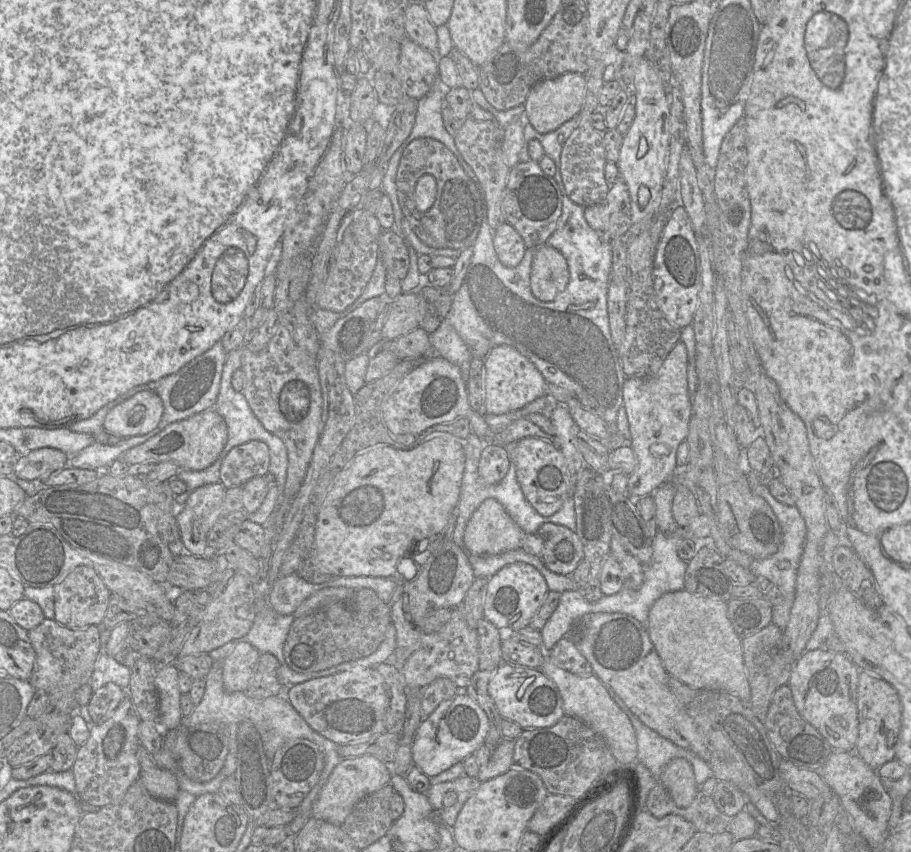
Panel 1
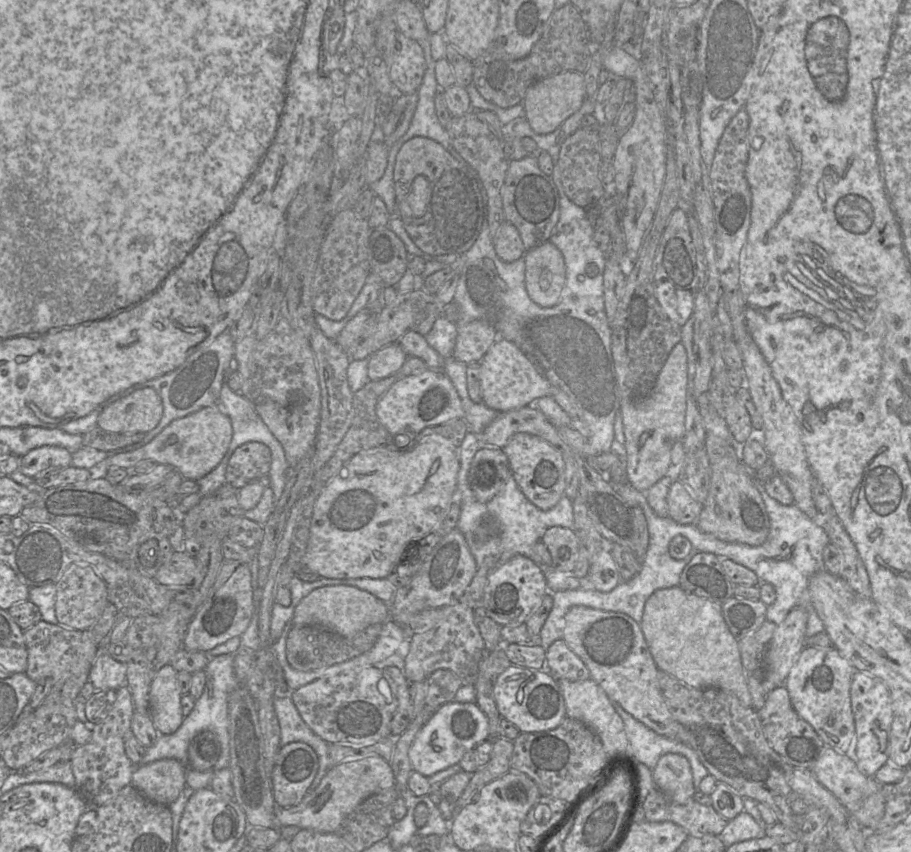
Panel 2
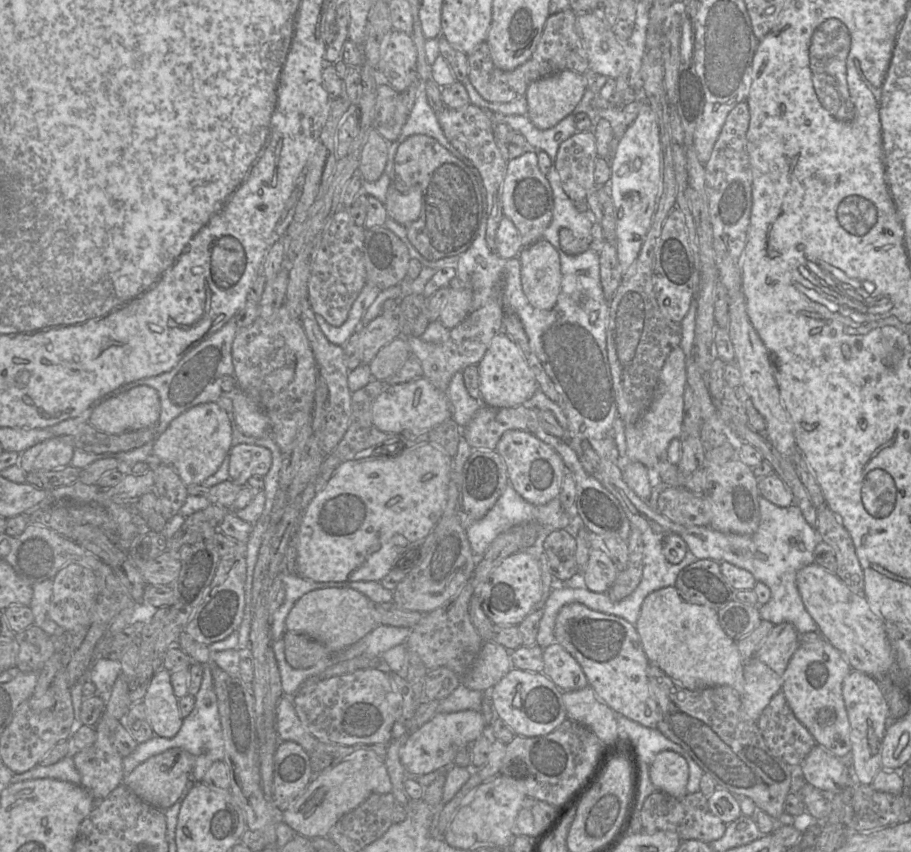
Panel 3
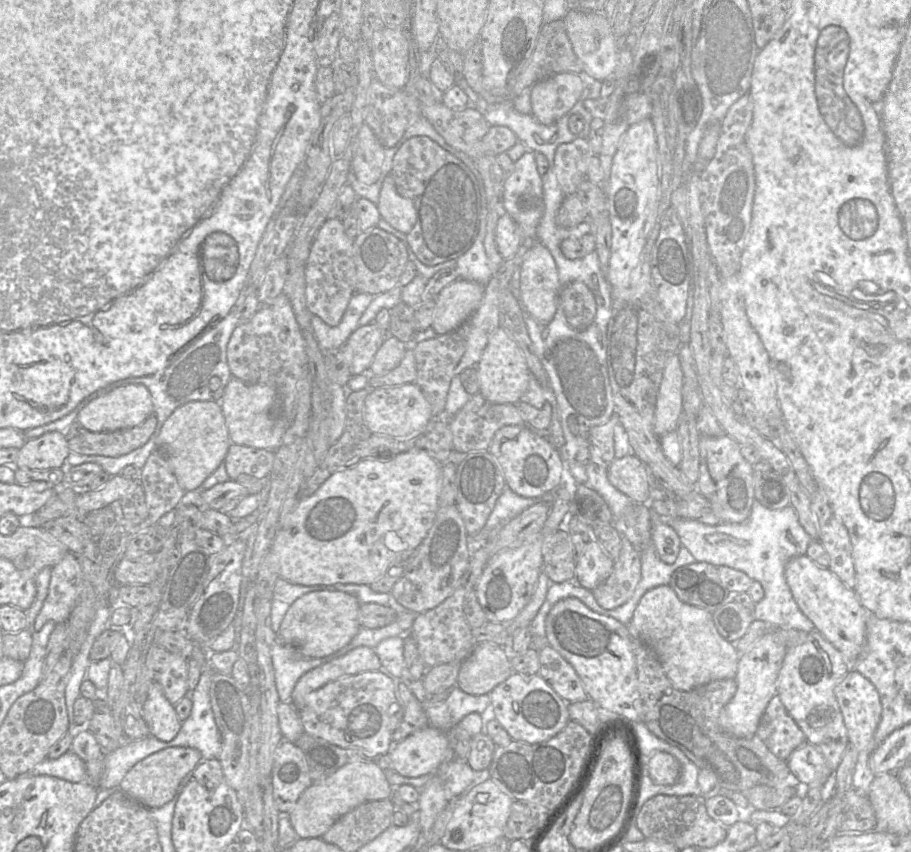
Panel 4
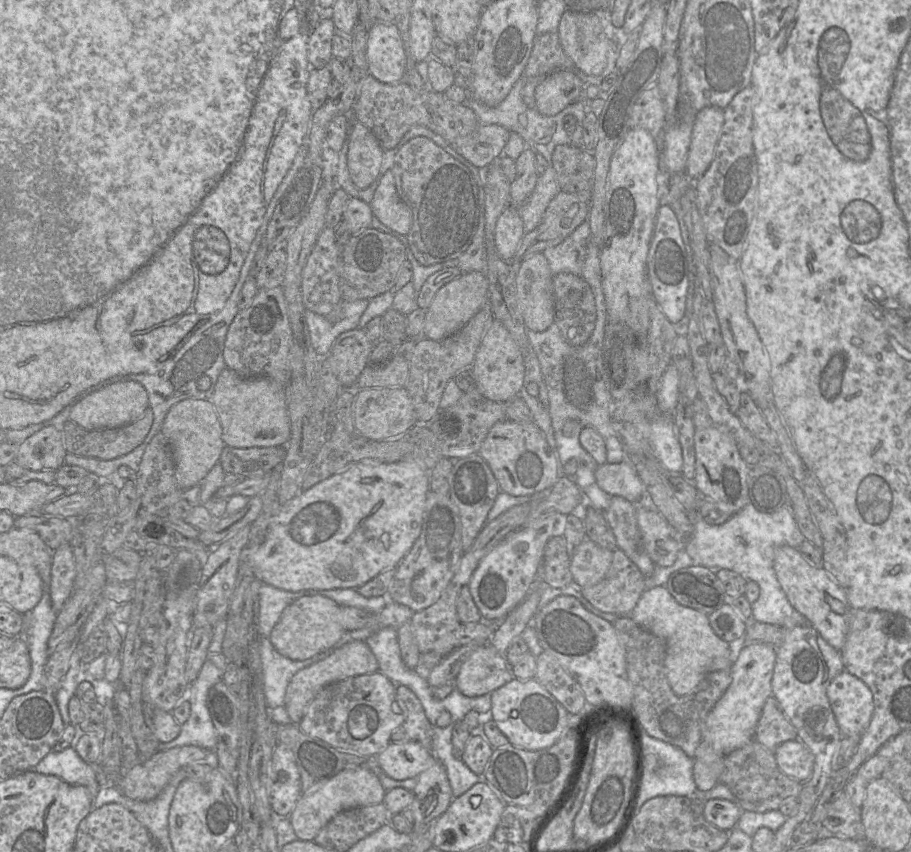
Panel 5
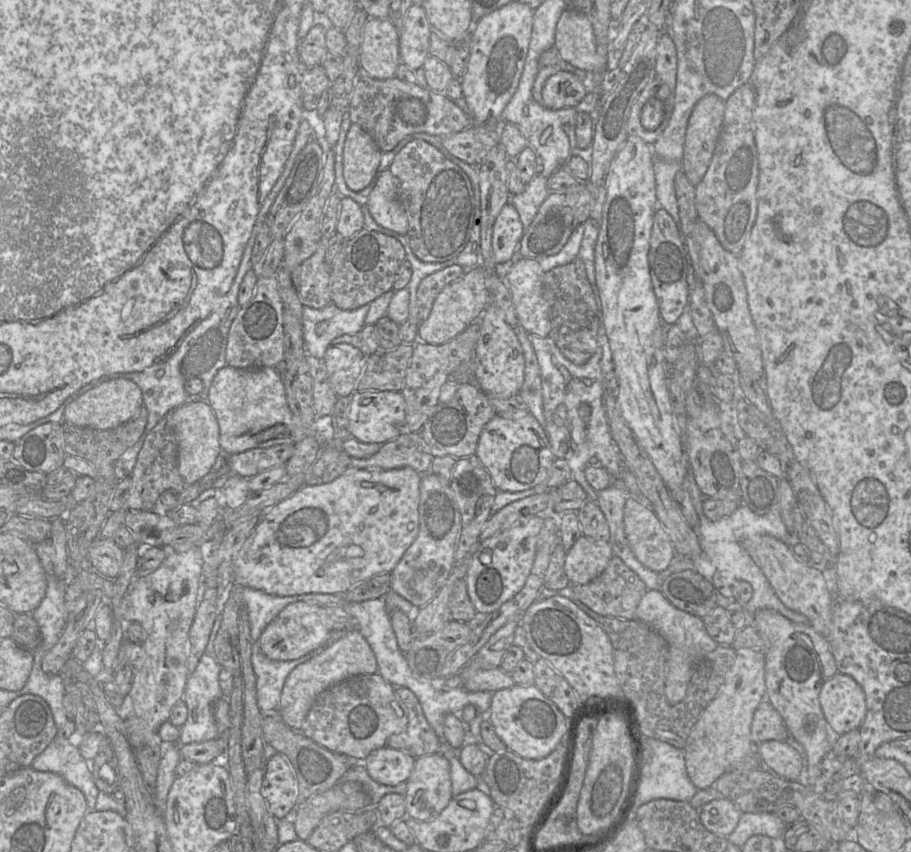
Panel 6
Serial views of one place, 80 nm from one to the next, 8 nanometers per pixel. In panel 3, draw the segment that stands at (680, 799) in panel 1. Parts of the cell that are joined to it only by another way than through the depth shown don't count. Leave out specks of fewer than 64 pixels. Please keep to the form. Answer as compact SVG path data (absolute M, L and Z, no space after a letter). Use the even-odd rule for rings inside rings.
M661 751L655 756L649 778L660 792L675 798L687 795L689 768L686 760L673 751Z

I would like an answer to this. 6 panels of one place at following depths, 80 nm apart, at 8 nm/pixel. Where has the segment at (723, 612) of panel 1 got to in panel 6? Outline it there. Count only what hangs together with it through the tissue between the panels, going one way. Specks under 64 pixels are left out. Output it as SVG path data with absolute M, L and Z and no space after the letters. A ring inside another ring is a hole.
M647 590L636 609L635 619L642 621L659 633L669 645L665 696L669 704L681 702L687 694L694 666L719 645L707 633L703 620L676 608L661 590Z

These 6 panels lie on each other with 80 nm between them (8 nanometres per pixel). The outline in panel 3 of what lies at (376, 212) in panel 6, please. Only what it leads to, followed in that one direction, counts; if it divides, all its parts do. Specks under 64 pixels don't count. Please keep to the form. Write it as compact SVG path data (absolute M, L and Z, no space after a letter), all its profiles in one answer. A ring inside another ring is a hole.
M392 180L384 203L388 218L403 225L410 226L418 220L422 209L422 191L419 186L413 186L407 193L397 191Z

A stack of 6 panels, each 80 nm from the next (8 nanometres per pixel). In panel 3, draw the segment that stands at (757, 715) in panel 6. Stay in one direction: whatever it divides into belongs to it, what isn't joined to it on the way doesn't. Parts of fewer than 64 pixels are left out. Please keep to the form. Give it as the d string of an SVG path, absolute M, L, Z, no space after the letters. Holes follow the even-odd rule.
M782 691L772 697L757 725L767 747L791 767L800 767L817 745L811 733L794 716Z

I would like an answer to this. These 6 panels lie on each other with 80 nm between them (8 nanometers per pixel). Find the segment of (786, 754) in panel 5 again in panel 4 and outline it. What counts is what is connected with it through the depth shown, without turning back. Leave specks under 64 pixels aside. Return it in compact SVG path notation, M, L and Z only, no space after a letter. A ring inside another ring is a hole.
M807 742L795 749L786 763L792 775L806 786L819 779L822 767L826 766L822 754Z

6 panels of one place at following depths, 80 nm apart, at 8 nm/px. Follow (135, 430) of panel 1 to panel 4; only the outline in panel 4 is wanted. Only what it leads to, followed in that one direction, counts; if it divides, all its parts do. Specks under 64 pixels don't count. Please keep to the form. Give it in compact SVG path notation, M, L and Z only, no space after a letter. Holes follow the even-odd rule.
M128 384L91 400L77 416L77 422L92 432L116 431L143 423L153 414L152 396L142 384Z

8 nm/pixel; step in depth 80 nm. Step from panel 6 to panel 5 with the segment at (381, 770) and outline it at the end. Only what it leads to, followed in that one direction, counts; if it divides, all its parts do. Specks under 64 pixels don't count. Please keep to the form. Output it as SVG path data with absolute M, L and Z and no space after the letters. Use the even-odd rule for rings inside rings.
M418 742L390 743L372 760L376 760L380 769L395 780L417 778L437 762L431 749Z

